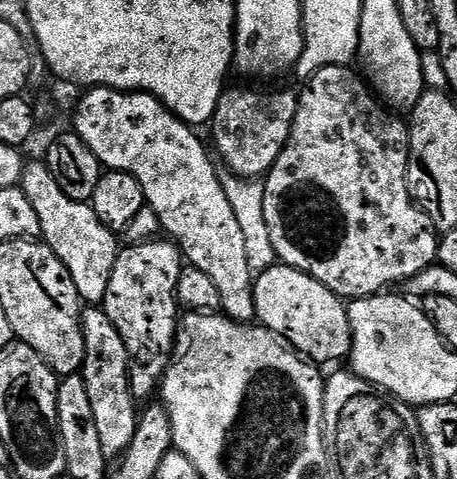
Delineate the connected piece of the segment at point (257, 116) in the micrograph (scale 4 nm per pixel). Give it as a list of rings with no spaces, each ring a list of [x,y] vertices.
[[[230,90],[223,93],[221,100],[212,119],[214,126],[214,146],[218,149],[217,157],[226,161],[225,169],[229,173],[238,175],[239,178],[261,179],[269,174],[276,164],[280,152],[286,147],[286,141],[290,138],[292,124],[296,120],[296,108],[298,107],[298,94],[290,90]]]

